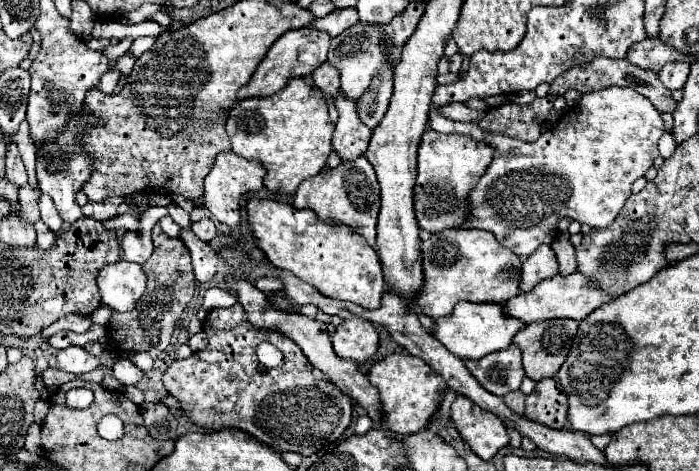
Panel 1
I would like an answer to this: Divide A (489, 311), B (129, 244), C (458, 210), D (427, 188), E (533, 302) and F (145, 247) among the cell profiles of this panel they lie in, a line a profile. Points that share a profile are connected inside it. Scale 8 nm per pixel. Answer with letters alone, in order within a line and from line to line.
A
B F
C D
E

